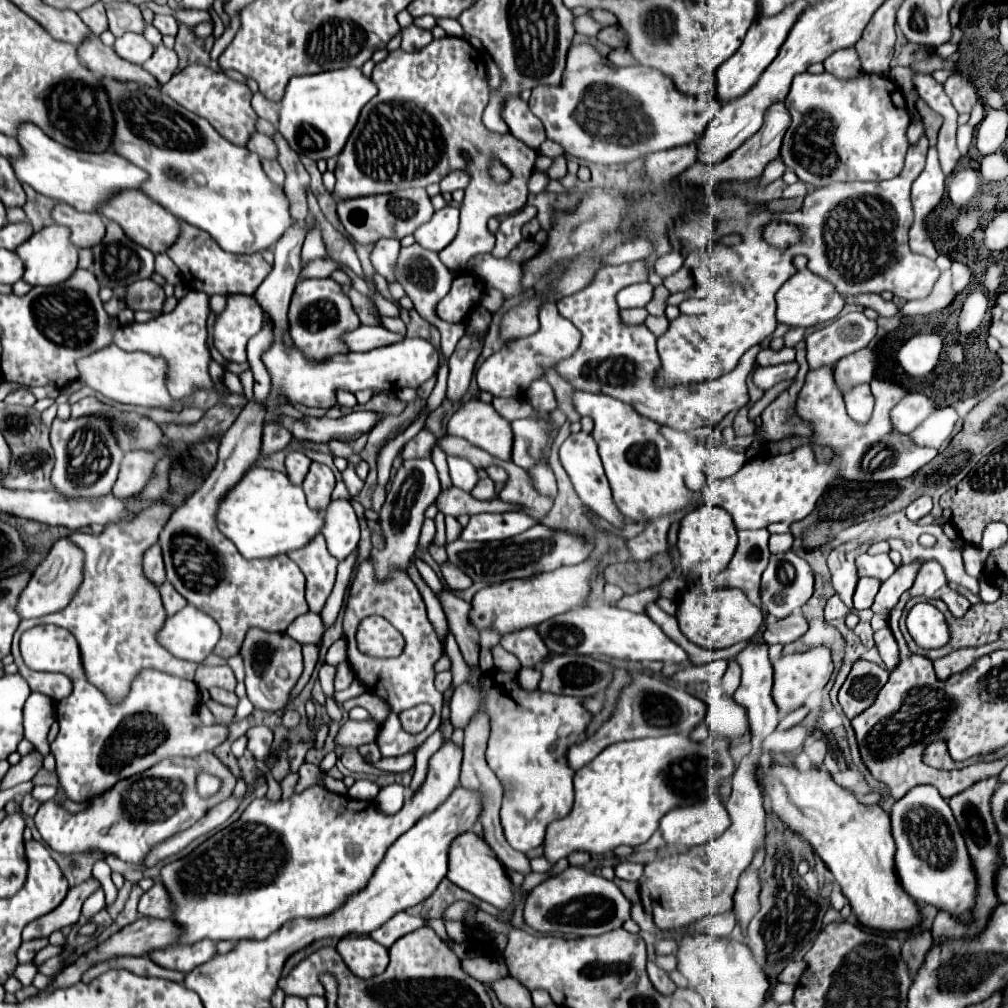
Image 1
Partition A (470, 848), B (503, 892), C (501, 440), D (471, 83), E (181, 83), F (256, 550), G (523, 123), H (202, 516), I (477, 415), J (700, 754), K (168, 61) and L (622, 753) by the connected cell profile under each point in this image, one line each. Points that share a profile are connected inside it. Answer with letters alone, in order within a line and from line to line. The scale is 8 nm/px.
A B
C I
D
E
F
G
H
J L
K

